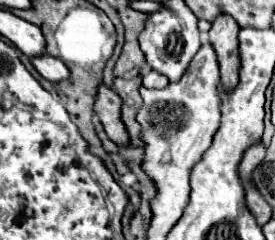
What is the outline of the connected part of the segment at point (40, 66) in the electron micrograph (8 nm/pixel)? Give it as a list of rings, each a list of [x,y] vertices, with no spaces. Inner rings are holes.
[[[50,55],[34,57],[34,59],[32,59],[32,65],[36,67],[36,71],[38,71],[44,79],[48,79],[48,81],[52,81],[52,83],[60,83],[60,81],[64,81],[64,79],[70,77],[68,67],[66,67],[60,59],[50,57]]]

